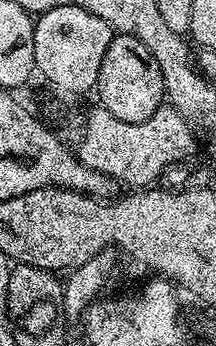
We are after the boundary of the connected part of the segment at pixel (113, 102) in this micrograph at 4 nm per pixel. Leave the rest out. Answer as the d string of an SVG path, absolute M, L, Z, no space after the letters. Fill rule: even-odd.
M114 34L103 55L103 65L99 65L95 95L101 98L98 99L100 106L111 113L111 117L119 117L119 121L128 123L147 121L166 102L163 73L159 73L151 49L135 37Z

